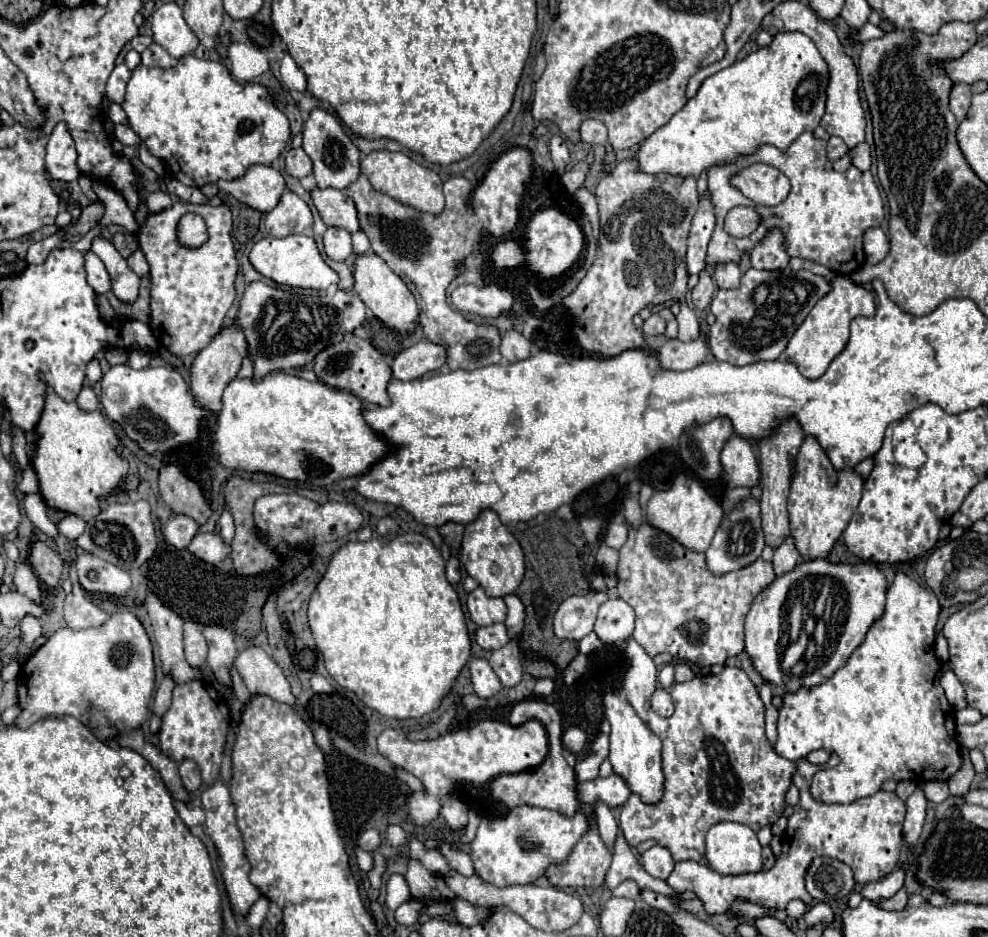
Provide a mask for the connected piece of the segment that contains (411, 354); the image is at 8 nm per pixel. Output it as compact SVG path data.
M420 340L396 354L392 362L392 376L398 380L414 380L426 372L434 372L444 364L444 346Z

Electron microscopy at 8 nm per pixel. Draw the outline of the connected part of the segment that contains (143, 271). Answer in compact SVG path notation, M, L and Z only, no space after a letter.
M136 250L136 252L128 258L128 266L130 266L138 276L148 276L148 262L146 262L142 250Z

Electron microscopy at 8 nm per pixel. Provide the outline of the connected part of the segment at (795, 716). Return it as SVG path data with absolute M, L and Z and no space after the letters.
M896 574L892 586L886 594L884 616L868 630L864 642L854 650L850 660L838 668L826 682L800 688L798 692L788 692L782 696L784 704L778 708L778 742L774 750L796 762L806 758L812 750L824 748L840 756L840 764L850 772L850 778L840 778L838 792L816 792L812 798L824 804L850 804L860 798L872 796L880 790L882 782L892 780L942 780L948 770L948 778L962 768L960 745L956 740L956 724L952 706L944 698L940 686L940 676L946 670L935 655L935 627L940 614L938 598L922 588L918 582L906 574Z

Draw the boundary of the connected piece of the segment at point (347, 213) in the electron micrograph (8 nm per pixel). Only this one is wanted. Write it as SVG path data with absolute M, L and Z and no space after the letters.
M314 188L310 194L312 194L312 202L318 208L326 226L346 228L350 234L360 228L358 216L356 216L356 206L344 192L336 190L336 188L324 188L324 190Z

